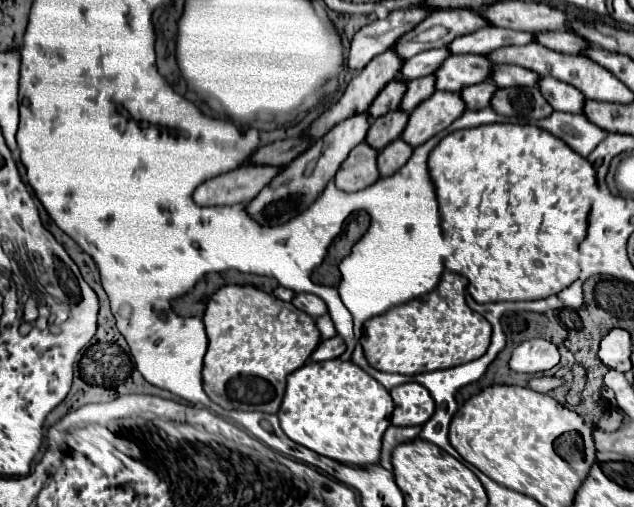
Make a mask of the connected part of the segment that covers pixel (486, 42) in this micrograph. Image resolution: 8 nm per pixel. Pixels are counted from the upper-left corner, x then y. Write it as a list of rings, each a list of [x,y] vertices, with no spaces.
[[[485,26],[477,32],[459,36],[449,44],[449,50],[453,54],[489,54],[503,46],[523,46],[535,40],[537,38],[533,38],[533,34],[529,32],[515,32],[515,30],[497,28],[497,26]]]

